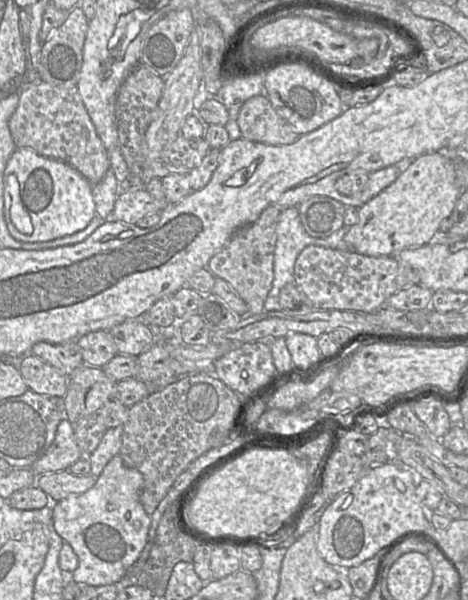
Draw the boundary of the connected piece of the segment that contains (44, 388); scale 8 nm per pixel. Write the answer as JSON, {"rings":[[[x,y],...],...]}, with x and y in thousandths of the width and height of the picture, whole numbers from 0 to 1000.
{"rings":[[[58,590],[43,598],[41,618],[64,650],[94,660],[137,663],[145,627],[90,598]]]}

